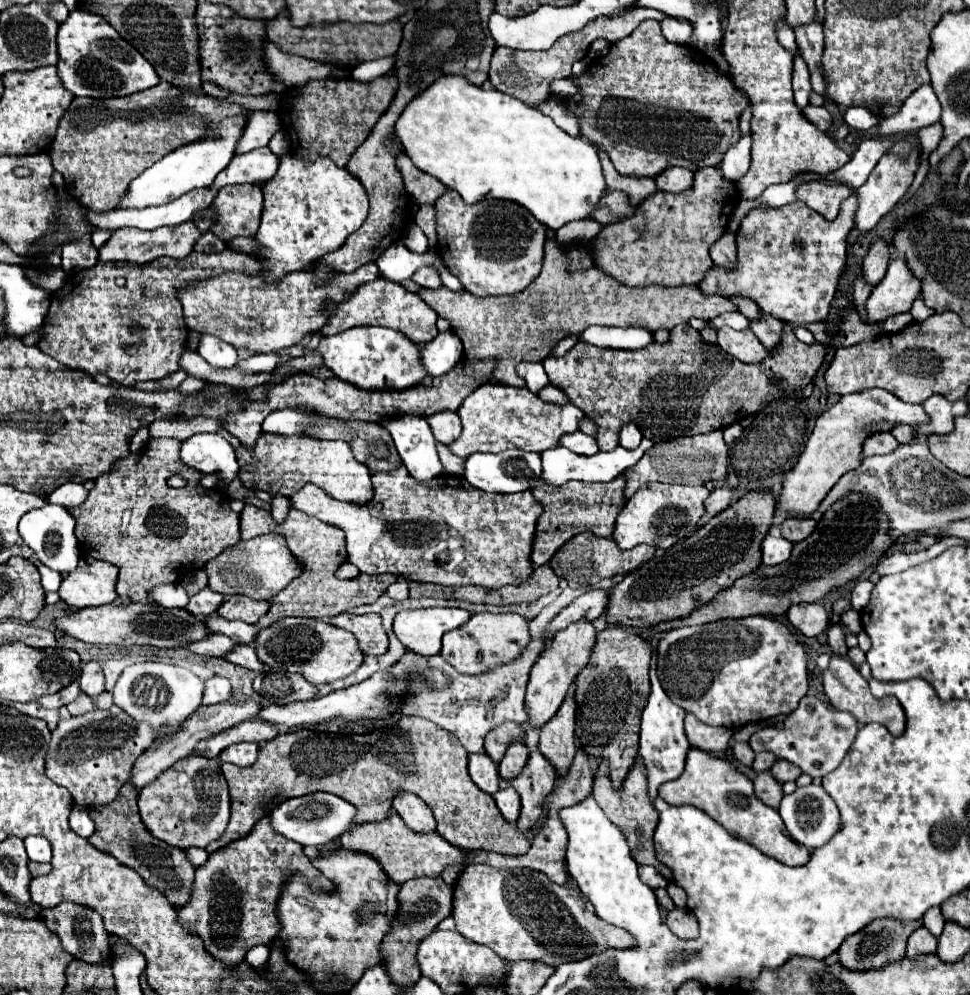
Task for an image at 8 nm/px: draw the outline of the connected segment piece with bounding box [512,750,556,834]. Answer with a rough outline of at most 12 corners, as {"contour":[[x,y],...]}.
{"contour":[[532,750],[512,786],[522,800],[520,834],[540,826],[554,790],[552,764]]}

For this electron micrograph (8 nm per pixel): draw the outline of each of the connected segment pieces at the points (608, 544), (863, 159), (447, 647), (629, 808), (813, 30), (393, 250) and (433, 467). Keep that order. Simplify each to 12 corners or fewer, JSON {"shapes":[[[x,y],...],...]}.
{"shapes":[[[582,532],[550,560],[570,588],[624,576],[654,558]],[[890,138],[862,140],[846,166],[824,180],[854,190],[868,180],[876,162],[888,152]],[[478,612],[442,638],[462,674],[516,660],[528,646],[520,614]],[[638,760],[616,792],[608,764],[594,778],[594,798],[622,828],[638,865],[670,870],[654,858],[658,812]],[[800,26],[796,44],[812,74],[814,92],[826,96],[822,26]],[[394,242],[376,260],[382,278],[410,280],[420,266],[436,266],[446,288],[462,290],[432,250],[412,254]],[[426,418],[384,420],[402,464],[424,482],[444,474]]]}

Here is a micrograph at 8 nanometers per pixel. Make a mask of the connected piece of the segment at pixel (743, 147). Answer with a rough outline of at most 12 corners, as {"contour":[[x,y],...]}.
{"contour":[[750,138],[722,158],[724,178],[738,182],[750,168]]}

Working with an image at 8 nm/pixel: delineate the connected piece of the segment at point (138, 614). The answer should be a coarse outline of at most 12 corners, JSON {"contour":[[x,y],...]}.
{"contour":[[104,604],[58,618],[82,642],[176,648],[208,636],[200,616]]}

